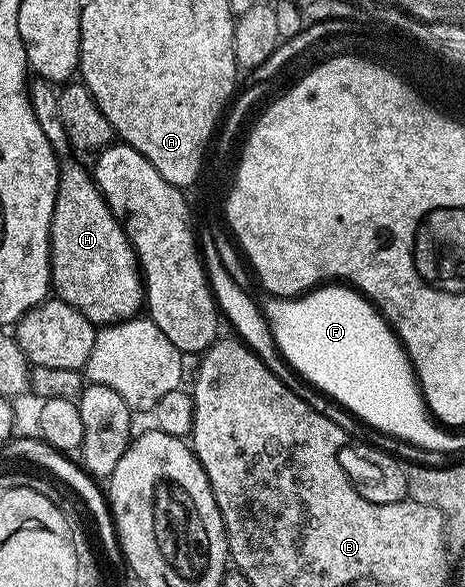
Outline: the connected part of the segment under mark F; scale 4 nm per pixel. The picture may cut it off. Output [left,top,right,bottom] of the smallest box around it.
[261,284,424,430]

